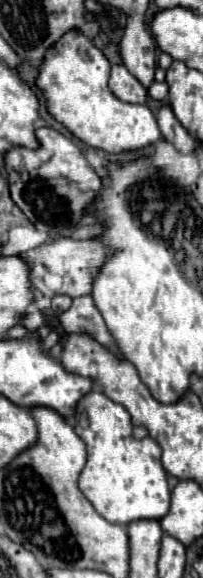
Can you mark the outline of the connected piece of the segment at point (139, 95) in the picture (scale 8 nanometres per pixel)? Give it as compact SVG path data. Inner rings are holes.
M111 65L109 89L125 103L145 103L147 89L125 69L125 65Z

